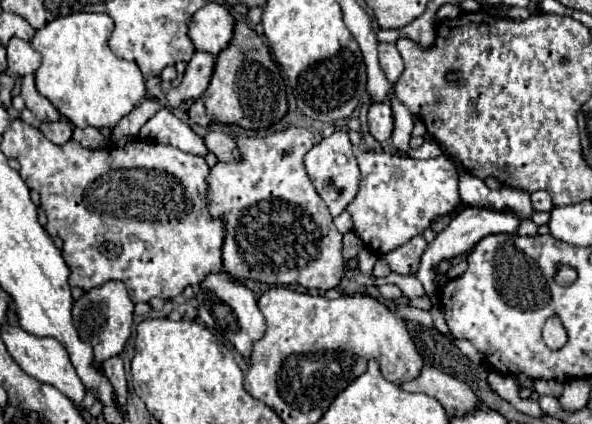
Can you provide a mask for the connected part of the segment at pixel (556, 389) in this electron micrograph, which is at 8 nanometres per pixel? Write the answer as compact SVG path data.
M534 380L534 390L538 394L550 394L550 396L560 396L562 394L562 384L556 380Z

